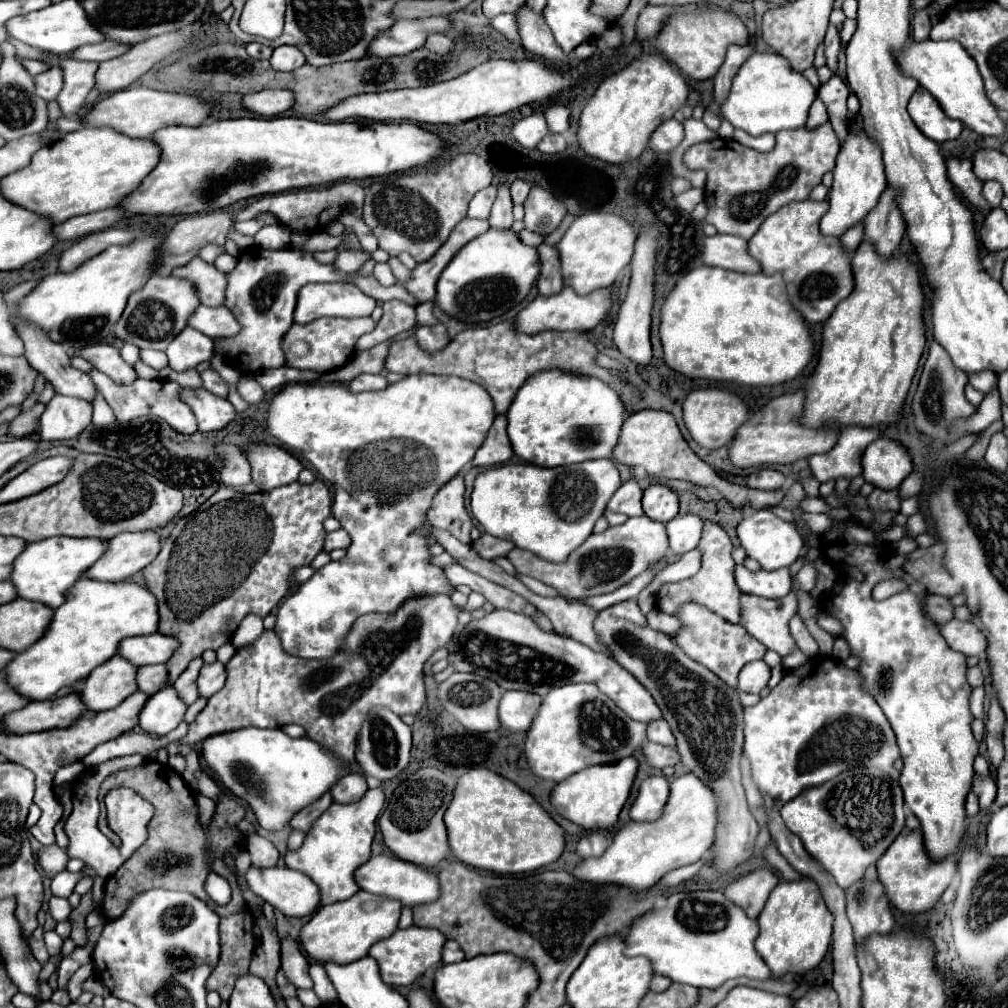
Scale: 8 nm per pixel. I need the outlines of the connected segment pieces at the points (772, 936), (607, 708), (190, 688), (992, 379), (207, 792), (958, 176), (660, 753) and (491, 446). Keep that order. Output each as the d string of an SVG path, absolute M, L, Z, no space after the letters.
M813 879L781 881L769 895L765 909L759 915L759 935L755 951L777 979L789 979L815 969L825 957L831 943L833 915L827 909L819 887Z
M571 683L555 687L543 699L527 733L525 753L537 777L559 783L585 767L617 763L633 755L633 751L647 741L645 729L645 723L631 719L607 695L601 693L599 697L599 689L593 683Z
M193 659L193 663L177 677L175 683L173 683L173 689L179 693L179 697L191 705L195 703L195 699L199 697L197 693L197 675L199 675L199 669L203 667L203 659Z
M981 371L979 375L969 375L969 383L983 393L989 393L993 387L997 387L997 375L991 371Z
M199 773L199 789L201 789L201 793L205 795L205 797L211 797L211 799L215 799L215 801L219 801L219 787L205 775L205 773Z
M947 157L947 173L951 183L963 193L963 197L977 209L981 211L989 211L991 207L985 203L985 199L981 197L981 181L975 177L973 173L973 165L971 159L967 157Z
M651 741L643 745L643 755L651 767L659 767L659 769L679 763L679 753L675 747L663 747Z
M495 415L495 421L485 437L485 443L477 451L473 465L501 465L513 457L513 447L507 435L507 417Z

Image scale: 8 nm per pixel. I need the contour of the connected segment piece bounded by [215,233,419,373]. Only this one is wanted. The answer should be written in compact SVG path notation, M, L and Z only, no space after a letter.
M293 233L291 235L291 247L293 249L259 249L249 247L239 255L237 267L227 273L227 291L225 291L225 305L235 315L237 323L241 325L241 331L233 337L219 337L215 339L215 351L219 351L229 365L239 369L241 373L259 373L265 369L277 369L285 365L283 355L283 335L293 325L293 309L297 303L297 293L303 285L315 283L315 281L349 281L355 283L363 293L371 295L373 299L389 301L389 299L401 299L409 305L419 305L403 287L391 285L383 287L373 275L363 277L359 273L341 273L333 265L323 265L313 259L311 253L303 253L297 247L307 241L305 233Z

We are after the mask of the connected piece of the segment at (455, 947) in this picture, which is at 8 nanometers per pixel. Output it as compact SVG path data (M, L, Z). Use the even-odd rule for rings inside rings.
M449 939L449 941L445 943L445 947L443 947L443 957L441 957L441 961L443 961L443 963L459 963L459 961L463 961L463 959L465 959L465 955L463 955L459 943L455 943L453 939Z

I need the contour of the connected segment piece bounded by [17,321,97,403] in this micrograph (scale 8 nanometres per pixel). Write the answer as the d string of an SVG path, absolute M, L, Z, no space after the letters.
M17 321L17 333L19 337L23 339L25 343L25 355L27 355L27 361L31 363L31 367L35 367L39 373L45 375L45 379L49 379L53 385L55 385L55 391L61 393L61 395L69 395L69 397L79 397L79 399L85 399L89 403L95 401L95 385L91 383L89 375L87 373L81 373L73 367L69 367L69 357L63 349L61 343L55 343L51 339L47 339L47 335L43 335L43 331L39 331L39 327L35 325L29 325L25 321Z

